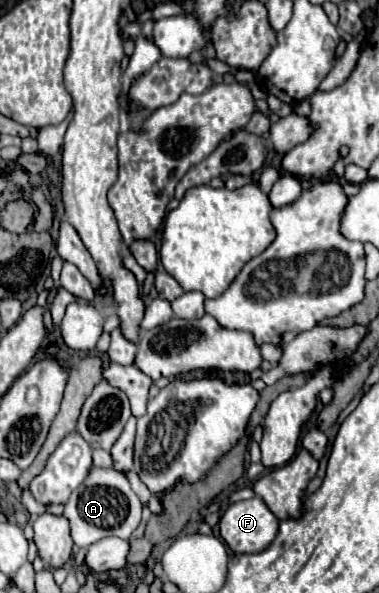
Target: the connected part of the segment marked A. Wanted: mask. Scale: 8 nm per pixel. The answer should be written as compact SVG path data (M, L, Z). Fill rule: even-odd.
M93 467L91 473L89 473L89 477L73 491L71 499L65 503L65 513L63 513L63 515L65 515L65 517L69 519L69 523L71 523L71 537L73 537L75 545L79 545L79 547L89 547L89 545L93 545L95 541L105 539L105 537L111 537L111 535L121 537L121 539L129 539L131 533L137 529L137 525L139 525L139 521L141 521L141 501L139 501L139 497L131 491L125 473L115 471L115 469L97 469L97 467Z

